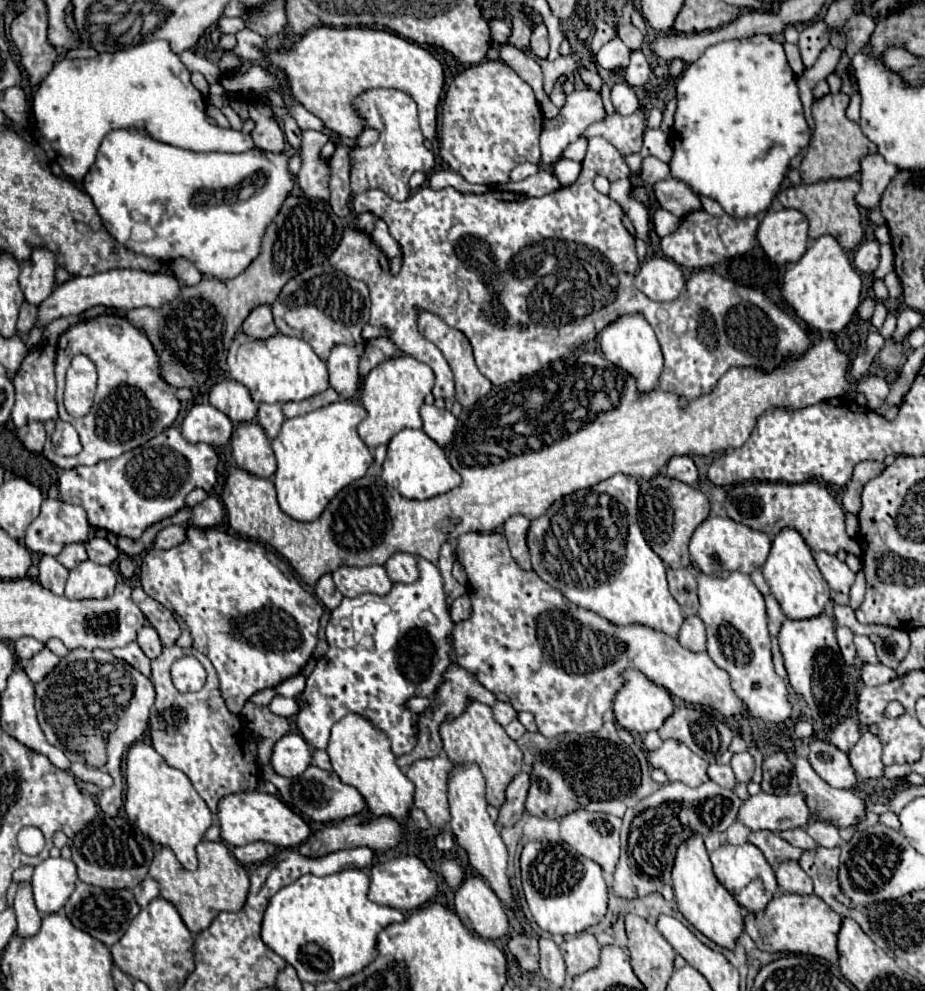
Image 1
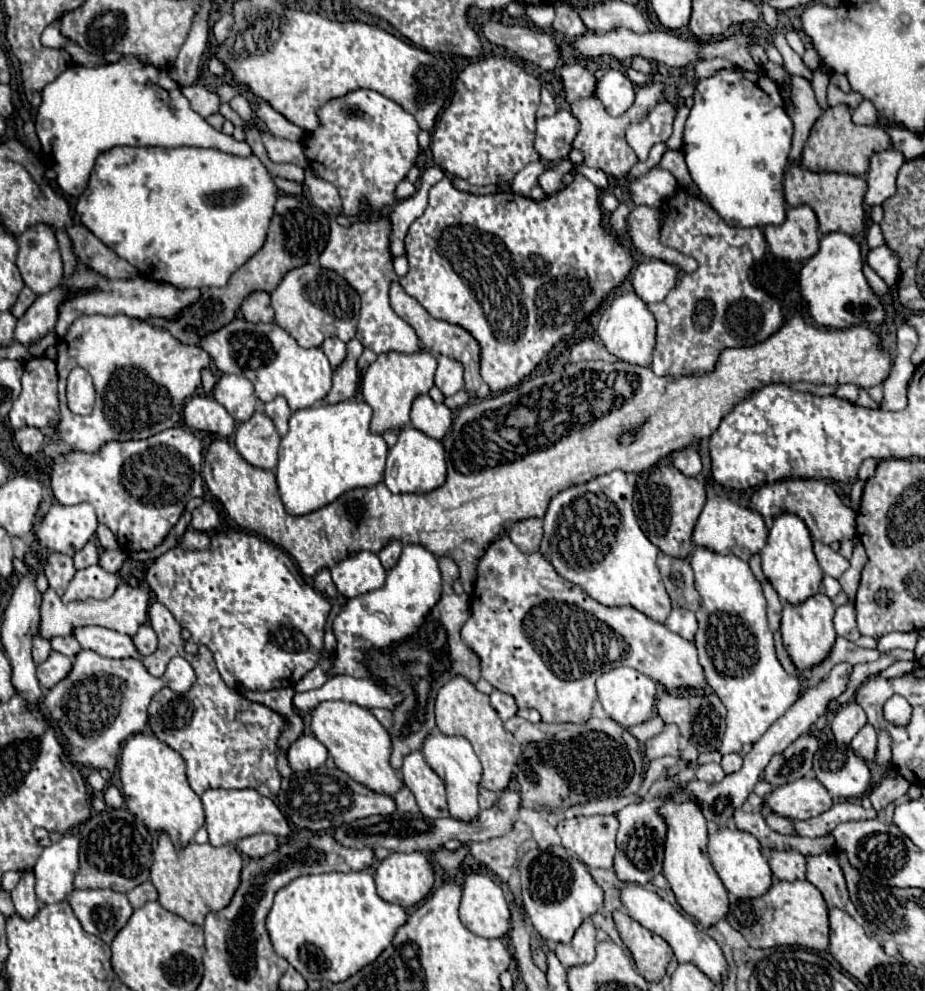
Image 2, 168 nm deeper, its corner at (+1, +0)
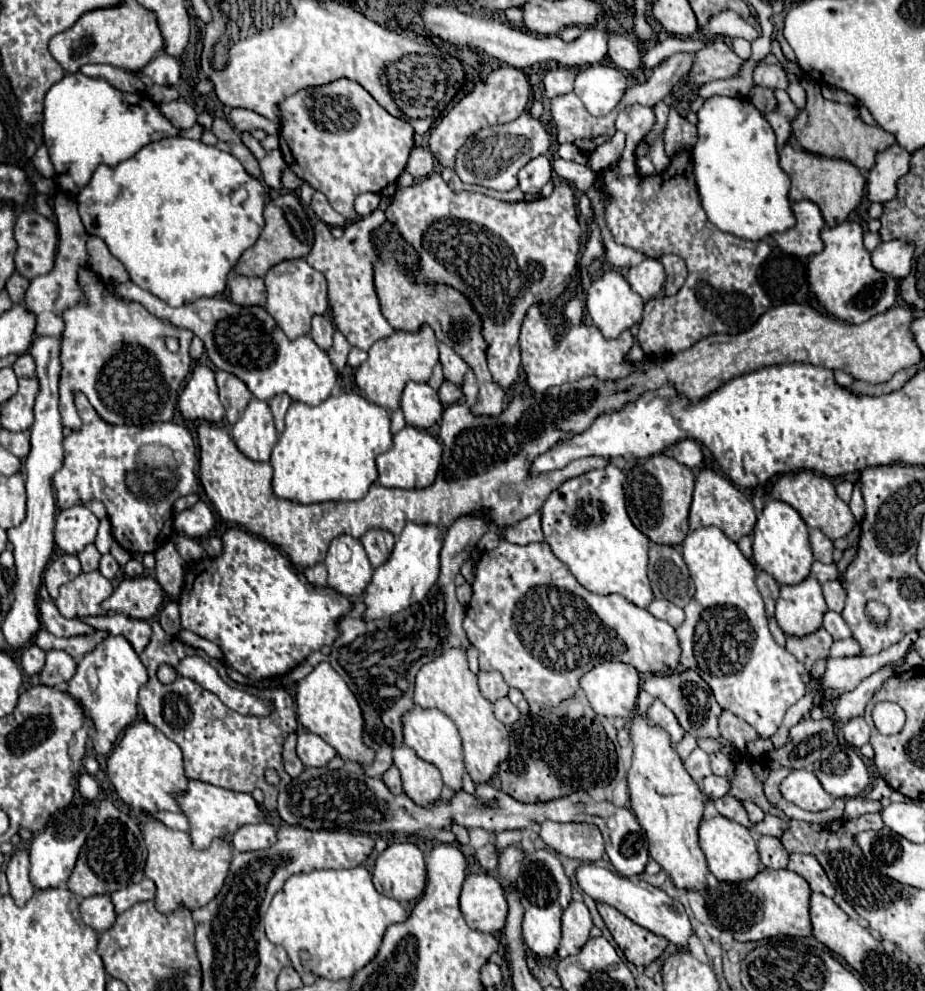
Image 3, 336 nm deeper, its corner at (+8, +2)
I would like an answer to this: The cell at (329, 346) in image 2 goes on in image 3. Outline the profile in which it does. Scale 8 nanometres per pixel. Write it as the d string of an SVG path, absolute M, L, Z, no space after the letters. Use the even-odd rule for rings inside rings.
M315 315L311 319L311 333L309 335L323 351L327 351L331 347L333 333L335 333L335 329L333 329L331 315Z

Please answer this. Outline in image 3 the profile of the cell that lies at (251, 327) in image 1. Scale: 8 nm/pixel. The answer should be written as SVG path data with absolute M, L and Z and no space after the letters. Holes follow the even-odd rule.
M235 271L227 279L229 293L237 305L265 305L265 285L261 277L245 277Z

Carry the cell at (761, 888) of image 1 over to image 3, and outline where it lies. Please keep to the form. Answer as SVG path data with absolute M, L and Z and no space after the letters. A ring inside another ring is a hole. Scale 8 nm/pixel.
M723 815L703 819L699 825L699 845L705 853L707 867L709 871L719 879L719 881L729 881L729 883L739 883L755 877L759 873L759 853L757 853L757 843L751 837L751 831Z

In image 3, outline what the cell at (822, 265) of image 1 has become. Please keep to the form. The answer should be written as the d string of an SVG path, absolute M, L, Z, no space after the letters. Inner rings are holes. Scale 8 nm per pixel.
M843 221L835 227L825 227L821 239L825 249L809 261L809 285L819 303L833 317L847 323L863 323L895 305L899 279L873 267L871 253L863 245L863 229L859 223ZM865 289L869 289L869 297L865 297Z

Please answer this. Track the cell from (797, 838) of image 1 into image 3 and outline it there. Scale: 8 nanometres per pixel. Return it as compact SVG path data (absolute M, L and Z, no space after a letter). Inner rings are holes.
M741 801L741 803L743 803L743 807L745 807L745 811L747 811L751 823L759 823L759 821L763 821L765 813L763 813L763 811L753 803L753 801Z

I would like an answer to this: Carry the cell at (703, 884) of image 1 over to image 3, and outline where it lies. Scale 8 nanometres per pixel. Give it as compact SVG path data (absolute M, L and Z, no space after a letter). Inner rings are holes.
M637 713L635 717L629 719L629 733L631 733L631 743L633 743L633 763L627 771L629 793L631 793L631 811L635 813L639 825L647 833L649 855L669 873L669 877L673 879L673 883L679 889L703 891L707 887L705 875L709 873L709 867L707 867L705 855L697 843L697 827L703 819L703 799L705 797L701 795L701 791L699 791L697 783L691 779L691 775L685 771L685 767L671 743L671 737L667 735L665 729L661 729L659 725L651 725L645 715Z

